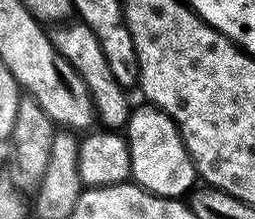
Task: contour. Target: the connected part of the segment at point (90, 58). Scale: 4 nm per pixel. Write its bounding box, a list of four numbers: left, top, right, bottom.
[48,20,130,128]

